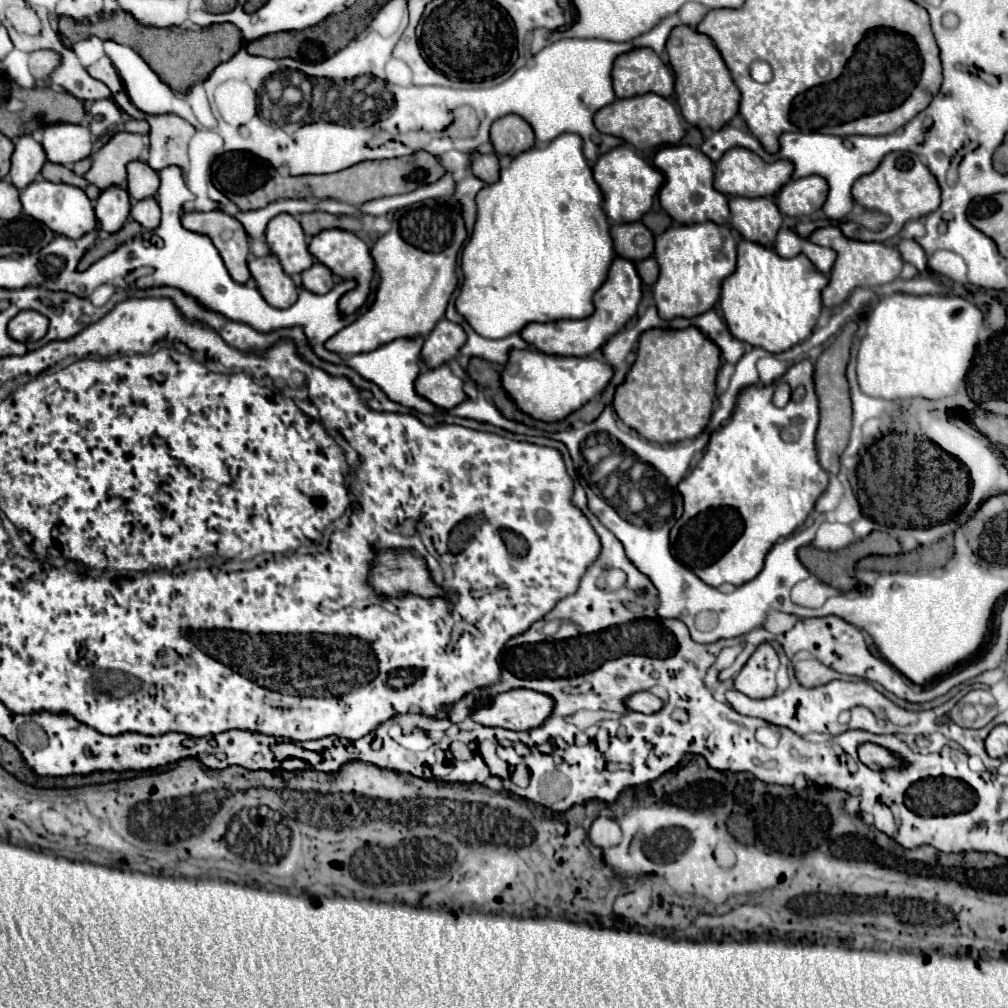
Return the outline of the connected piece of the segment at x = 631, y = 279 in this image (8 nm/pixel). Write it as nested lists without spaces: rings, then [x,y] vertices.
[[[616,257],[612,267],[610,267],[608,279],[594,295],[596,311],[590,317],[580,319],[580,321],[562,319],[562,321],[554,321],[554,323],[530,323],[522,329],[520,337],[546,355],[588,357],[594,351],[598,351],[612,335],[616,335],[634,317],[638,303],[640,303],[640,297],[642,297],[642,281],[638,277],[636,265],[628,259]]]

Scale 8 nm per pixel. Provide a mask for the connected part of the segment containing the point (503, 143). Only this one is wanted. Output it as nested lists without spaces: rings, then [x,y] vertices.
[[[506,115],[492,123],[490,139],[498,155],[516,157],[534,145],[534,131],[518,115]]]

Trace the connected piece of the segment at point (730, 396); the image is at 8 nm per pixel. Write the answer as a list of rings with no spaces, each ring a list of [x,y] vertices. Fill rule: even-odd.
[[[754,347],[752,351],[744,353],[740,357],[740,361],[736,363],[736,371],[730,379],[728,389],[718,395],[718,401],[738,401],[738,395],[742,393],[742,389],[746,389],[750,385],[758,385],[760,379],[756,373],[756,361],[764,355],[766,355],[766,351],[760,347]]]

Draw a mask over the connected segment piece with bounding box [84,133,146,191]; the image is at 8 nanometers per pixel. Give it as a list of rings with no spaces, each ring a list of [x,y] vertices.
[[[116,133],[94,157],[84,179],[100,191],[108,187],[126,187],[126,165],[142,159],[146,145],[142,135]]]

